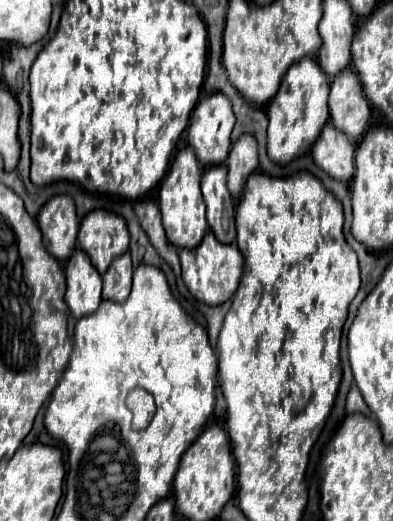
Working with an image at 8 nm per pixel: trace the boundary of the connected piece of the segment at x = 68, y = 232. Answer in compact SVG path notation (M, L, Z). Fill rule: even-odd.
M67 194L53 196L41 208L37 216L37 224L43 234L45 250L49 250L49 254L55 260L67 262L71 252L75 250L77 226L79 226L73 198Z

